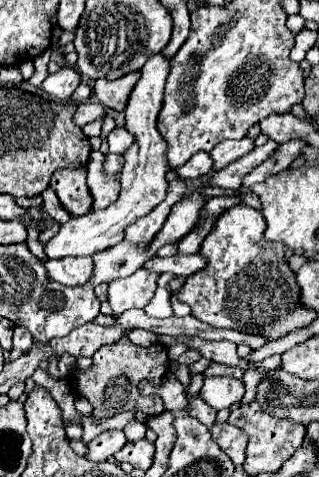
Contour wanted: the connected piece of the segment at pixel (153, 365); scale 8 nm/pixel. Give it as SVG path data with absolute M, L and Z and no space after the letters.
M120 339L118 343L104 345L94 355L94 367L88 373L74 375L76 393L86 397L94 407L94 419L110 419L122 411L142 411L146 417L156 417L164 411L164 403L158 395L142 395L140 383L150 381L152 385L160 385L170 367L166 345L150 345L138 347L128 339Z

